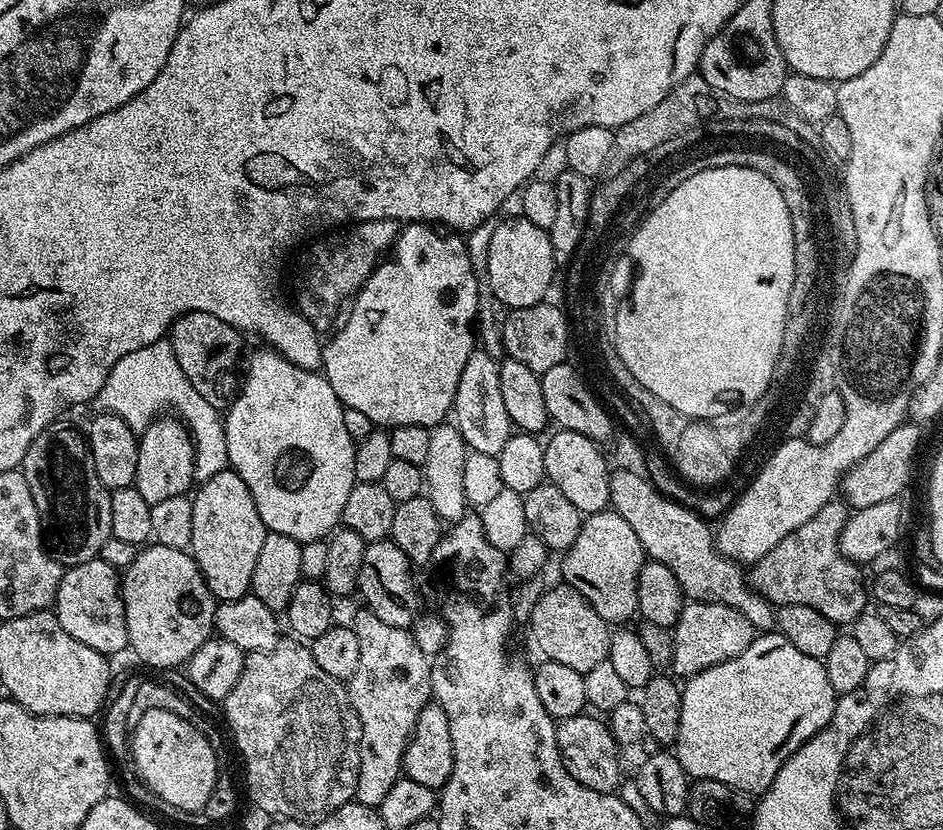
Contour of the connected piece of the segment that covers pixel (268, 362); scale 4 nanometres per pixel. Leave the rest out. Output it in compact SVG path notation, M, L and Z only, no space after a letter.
M263 351L249 358L248 377L223 413L228 462L231 471L246 482L267 531L301 542L323 540L341 523L346 498L358 483L354 474L357 441L350 438L342 422L345 407L323 374L302 370L274 351Z

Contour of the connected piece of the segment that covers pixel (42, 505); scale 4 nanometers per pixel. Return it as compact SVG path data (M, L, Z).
M53 422L30 442L22 471L38 506L44 547L65 569L99 557L102 542L112 536L110 526L111 491L102 486L94 470L92 455L83 431Z

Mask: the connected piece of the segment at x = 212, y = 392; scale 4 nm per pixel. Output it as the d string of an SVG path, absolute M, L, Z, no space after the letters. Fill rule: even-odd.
M187 312L174 321L170 329L170 339L174 358L178 358L178 366L182 366L182 374L190 378L190 386L206 398L206 402L217 406L223 405L223 388L228 384L228 372L236 368L240 360L240 351L244 344L240 329L222 322L222 318L214 318L209 312Z

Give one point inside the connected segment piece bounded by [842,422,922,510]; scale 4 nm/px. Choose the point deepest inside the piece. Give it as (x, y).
(879, 477)

